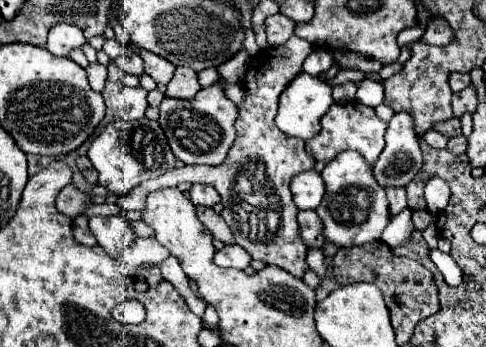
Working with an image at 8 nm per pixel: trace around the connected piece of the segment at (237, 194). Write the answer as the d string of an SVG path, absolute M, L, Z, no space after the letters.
M293 36L281 48L271 48L267 52L261 52L251 62L249 72L243 80L247 96L245 96L245 102L239 104L239 118L235 122L237 140L235 140L233 148L229 150L227 160L223 164L173 168L165 176L139 184L129 196L121 196L117 200L117 206L123 212L141 210L147 194L153 190L173 188L179 182L209 184L221 194L221 202L225 206L221 216L229 224L229 228L235 236L235 242L239 246L243 246L253 260L281 266L283 270L291 272L293 276L303 278L303 274L309 270L309 266L305 262L307 244L301 240L301 234L299 234L299 222L297 222L299 210L297 210L295 202L291 202L289 182L295 174L311 170L315 166L315 158L311 158L307 154L305 142L301 142L299 138L285 136L275 126L275 114L277 114L277 104L279 104L281 92L287 88L287 84L295 76L301 74L301 64L311 54L311 50L313 50L313 46L307 40Z

